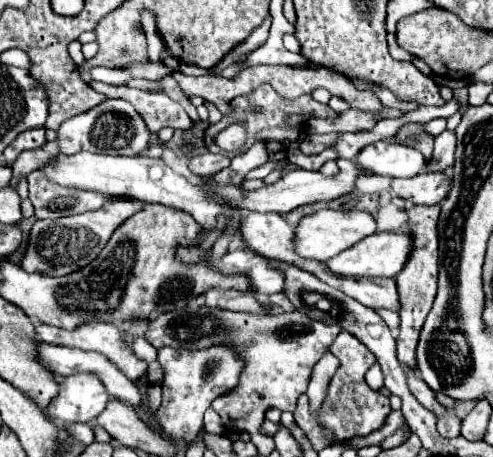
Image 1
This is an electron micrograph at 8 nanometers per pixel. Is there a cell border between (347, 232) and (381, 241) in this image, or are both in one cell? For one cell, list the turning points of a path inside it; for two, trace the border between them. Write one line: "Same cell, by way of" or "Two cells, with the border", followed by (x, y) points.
Two cells, with the border (325, 263), (327, 260), (343, 252), (343, 250), (356, 246), (363, 238), (378, 232)

